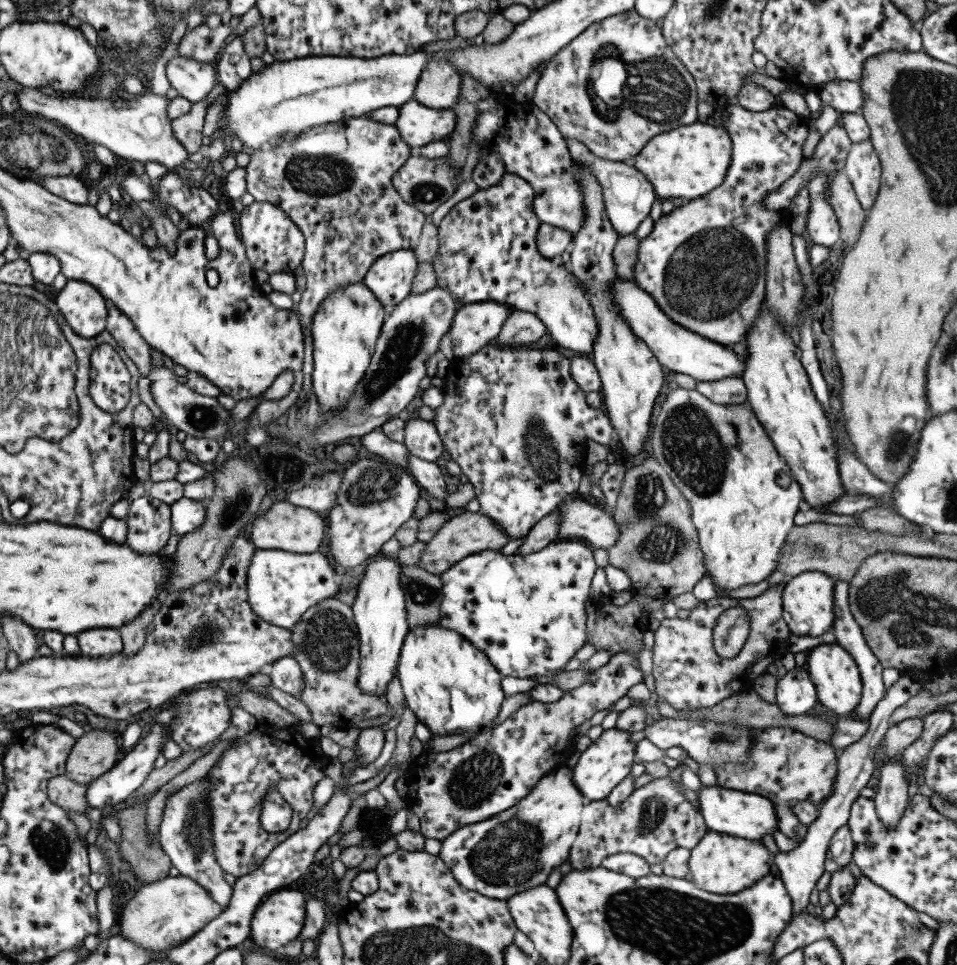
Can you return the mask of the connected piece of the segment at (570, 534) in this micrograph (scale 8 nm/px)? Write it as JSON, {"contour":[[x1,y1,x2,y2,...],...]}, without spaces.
{"contour":[[575,496,566,497,556,510,562,515,558,540,586,542,591,548,611,548,619,538,612,514]]}

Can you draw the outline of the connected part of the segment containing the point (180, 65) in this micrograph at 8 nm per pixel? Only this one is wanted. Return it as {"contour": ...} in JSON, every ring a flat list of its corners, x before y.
{"contour":[[182,56,166,62,166,76,180,97,196,103,204,100,218,81,213,63,202,63]]}

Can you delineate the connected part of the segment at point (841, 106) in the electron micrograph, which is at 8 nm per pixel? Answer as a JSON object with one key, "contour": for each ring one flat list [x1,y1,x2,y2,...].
{"contour":[[830,81,818,89,818,98,842,113,859,113,864,103,859,81]]}

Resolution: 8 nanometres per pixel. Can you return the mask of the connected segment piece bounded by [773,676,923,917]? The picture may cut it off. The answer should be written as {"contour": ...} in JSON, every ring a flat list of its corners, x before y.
{"contour":[[901,676,892,686,886,690,884,698,878,702,872,714,869,716,870,725,868,732,858,741,850,744,838,754,838,775,836,775,836,783,830,797,828,797,819,806,818,817,808,825,806,838,802,839,801,844,791,851,784,852,778,850,773,856,773,862,780,872,780,878,790,895,792,900,792,915,802,914,806,910,806,906,810,902,810,894,814,892,818,880,825,871,825,856,828,845,832,840,833,834,847,824,850,810,854,800,860,796,860,790,866,788,866,784,870,782,870,776,874,774,876,765,874,764,874,748,878,747,889,729,890,717,894,714,894,710,903,705,909,698,923,688,922,680,914,680,912,677]]}

